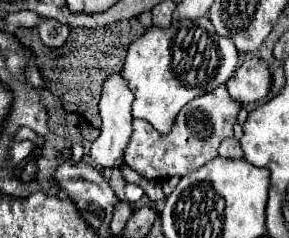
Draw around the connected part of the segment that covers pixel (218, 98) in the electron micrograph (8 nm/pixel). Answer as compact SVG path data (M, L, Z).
M221 85L215 91L189 101L189 105L185 105L185 109L181 109L181 113L177 115L175 125L167 135L157 133L147 121L133 119L133 135L125 151L125 163L147 179L165 181L173 175L185 177L189 175L189 171L195 171L217 157L219 143L233 135L233 125L241 107L243 105L239 101L231 99L227 87Z

